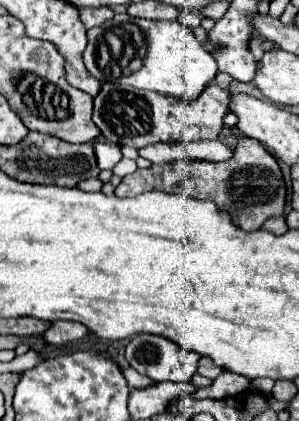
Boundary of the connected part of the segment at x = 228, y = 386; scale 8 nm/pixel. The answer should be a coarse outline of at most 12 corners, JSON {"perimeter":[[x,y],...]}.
{"perimeter":[[223,371],[191,397],[219,399],[247,391],[251,379]]}

